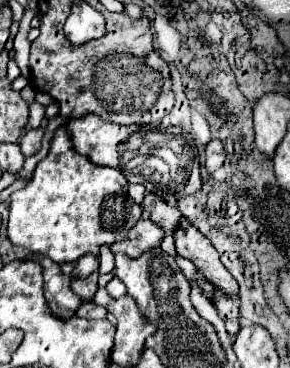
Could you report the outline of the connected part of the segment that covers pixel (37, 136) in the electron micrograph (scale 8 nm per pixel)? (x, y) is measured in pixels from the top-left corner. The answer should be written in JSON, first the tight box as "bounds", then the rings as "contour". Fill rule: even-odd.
{"bounds":[19,128,43,156],"contour":[[[29,128],[19,142],[23,156],[37,154],[39,148],[41,148],[41,138],[43,138],[43,128]]]}

